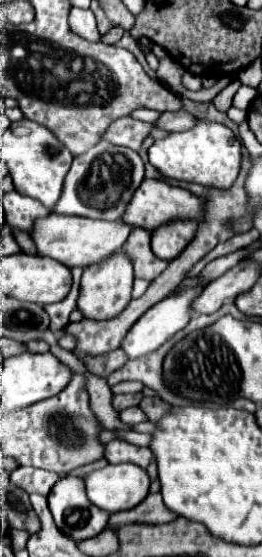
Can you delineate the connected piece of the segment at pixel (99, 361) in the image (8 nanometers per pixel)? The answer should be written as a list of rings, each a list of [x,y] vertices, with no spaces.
[[[117,349],[113,353],[107,353],[107,355],[99,355],[99,357],[83,357],[85,359],[85,367],[89,373],[97,375],[97,377],[109,377],[113,371],[121,369],[125,363],[127,363],[127,355]]]

